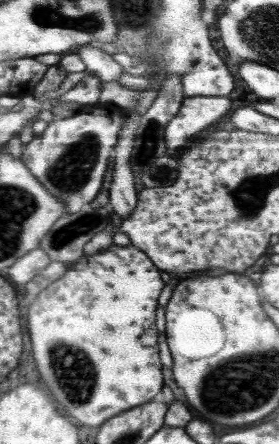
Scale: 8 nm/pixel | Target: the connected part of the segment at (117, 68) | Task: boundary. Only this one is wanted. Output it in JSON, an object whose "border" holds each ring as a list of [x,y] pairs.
{"border":[[[91,44],[80,45],[75,52],[81,57],[81,61],[84,61],[86,69],[94,71],[103,82],[119,82],[121,74],[126,71],[106,51]]]}

